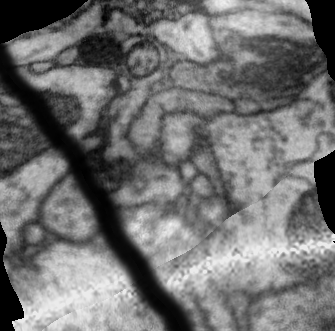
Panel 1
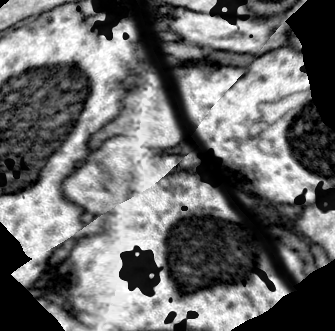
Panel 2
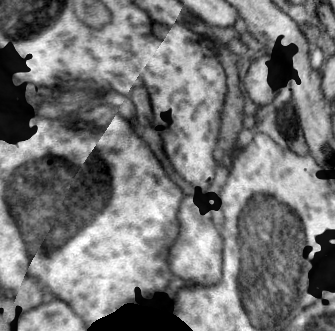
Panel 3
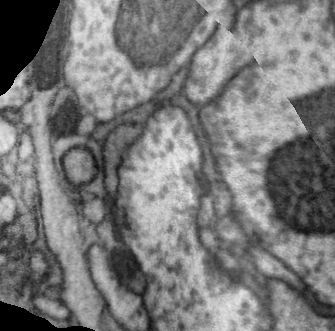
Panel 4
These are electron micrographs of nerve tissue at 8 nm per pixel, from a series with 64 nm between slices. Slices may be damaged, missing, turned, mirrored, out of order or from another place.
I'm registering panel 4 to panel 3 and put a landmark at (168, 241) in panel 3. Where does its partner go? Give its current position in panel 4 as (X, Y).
(249, 78)

